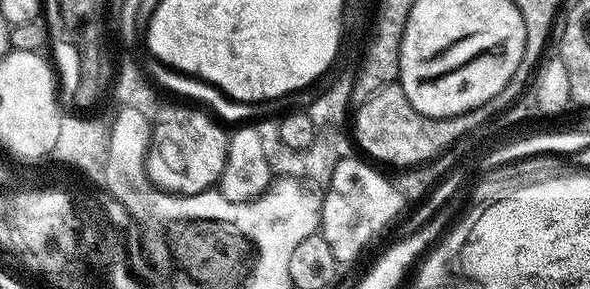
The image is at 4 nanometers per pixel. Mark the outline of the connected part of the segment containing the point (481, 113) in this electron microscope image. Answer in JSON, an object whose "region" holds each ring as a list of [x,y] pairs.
{"region":[[[400,84],[383,87],[371,95],[362,105],[356,106],[357,118],[352,118],[351,133],[355,138],[356,148],[366,158],[385,165],[396,167],[412,167],[436,161],[442,153],[453,147],[457,141],[463,140],[469,133],[476,132],[495,117],[492,104],[472,109],[470,113],[454,117],[425,117],[407,99]]]}

